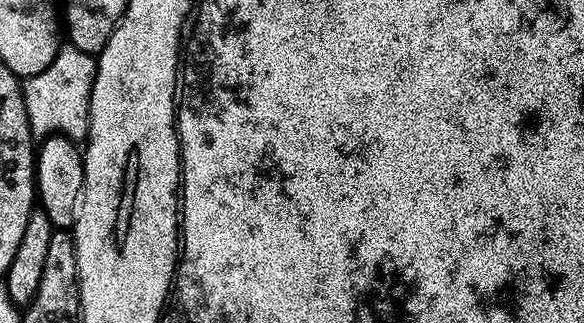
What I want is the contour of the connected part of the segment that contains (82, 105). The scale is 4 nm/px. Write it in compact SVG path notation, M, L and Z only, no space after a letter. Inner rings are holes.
M64 44L44 71L23 79L26 116L33 135L62 134L73 140L87 139L88 125L92 119L92 81L96 79L97 65L93 55L82 52L71 44Z

